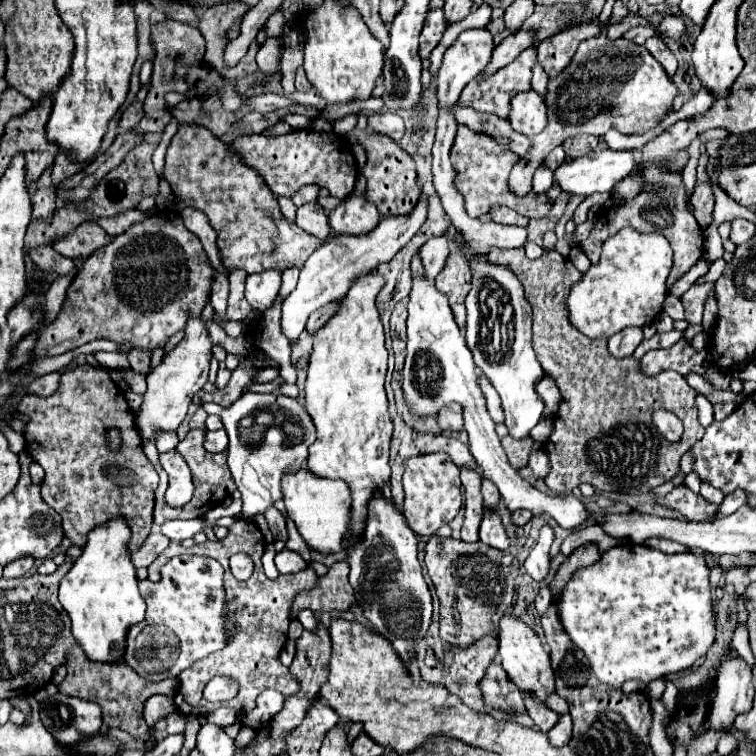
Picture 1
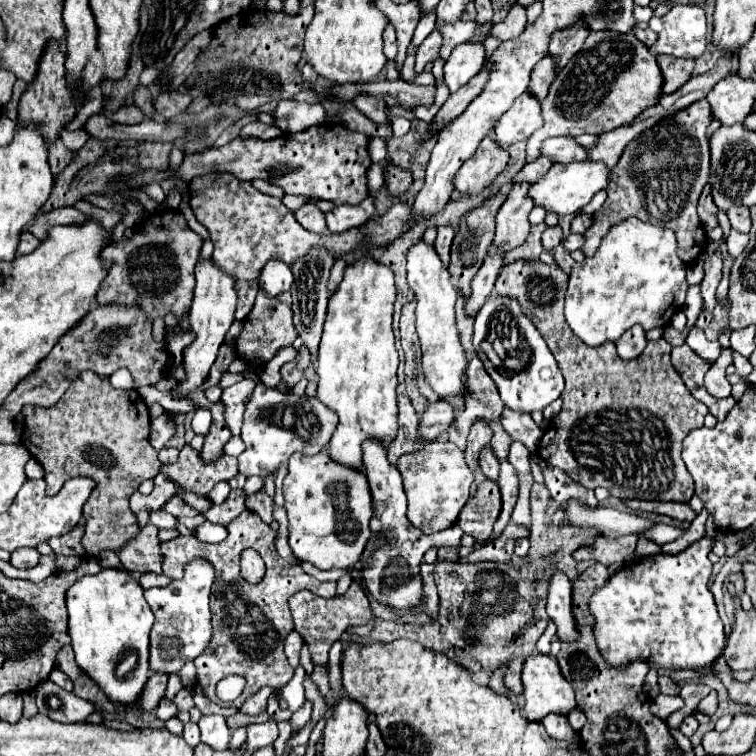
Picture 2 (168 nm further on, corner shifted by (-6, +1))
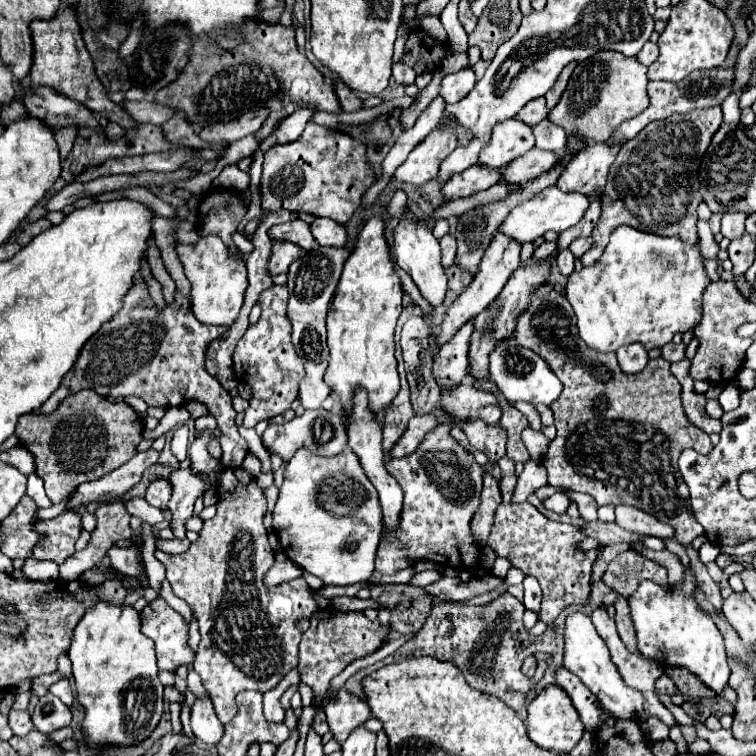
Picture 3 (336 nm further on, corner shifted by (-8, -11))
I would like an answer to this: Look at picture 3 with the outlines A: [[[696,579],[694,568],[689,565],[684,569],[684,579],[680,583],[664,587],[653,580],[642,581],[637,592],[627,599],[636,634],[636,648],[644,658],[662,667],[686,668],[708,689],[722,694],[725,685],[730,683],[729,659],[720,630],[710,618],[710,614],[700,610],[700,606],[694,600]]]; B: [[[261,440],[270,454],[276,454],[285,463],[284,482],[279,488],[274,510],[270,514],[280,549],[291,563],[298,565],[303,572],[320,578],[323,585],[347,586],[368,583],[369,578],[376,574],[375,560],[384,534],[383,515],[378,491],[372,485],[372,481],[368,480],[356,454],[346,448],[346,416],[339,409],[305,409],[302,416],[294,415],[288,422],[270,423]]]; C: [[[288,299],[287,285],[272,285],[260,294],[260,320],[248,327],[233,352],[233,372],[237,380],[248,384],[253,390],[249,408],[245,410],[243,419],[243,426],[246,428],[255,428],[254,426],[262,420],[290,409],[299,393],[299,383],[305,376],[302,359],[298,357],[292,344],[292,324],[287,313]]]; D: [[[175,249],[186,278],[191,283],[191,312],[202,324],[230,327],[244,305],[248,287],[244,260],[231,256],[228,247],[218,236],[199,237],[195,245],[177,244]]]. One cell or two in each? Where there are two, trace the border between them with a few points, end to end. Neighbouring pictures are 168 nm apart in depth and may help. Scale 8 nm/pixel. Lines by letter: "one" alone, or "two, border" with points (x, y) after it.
A: one
B: two, border (346, 448), (335, 455), (322, 456), (304, 447), (298, 450), (285, 463)
C: one
D: one

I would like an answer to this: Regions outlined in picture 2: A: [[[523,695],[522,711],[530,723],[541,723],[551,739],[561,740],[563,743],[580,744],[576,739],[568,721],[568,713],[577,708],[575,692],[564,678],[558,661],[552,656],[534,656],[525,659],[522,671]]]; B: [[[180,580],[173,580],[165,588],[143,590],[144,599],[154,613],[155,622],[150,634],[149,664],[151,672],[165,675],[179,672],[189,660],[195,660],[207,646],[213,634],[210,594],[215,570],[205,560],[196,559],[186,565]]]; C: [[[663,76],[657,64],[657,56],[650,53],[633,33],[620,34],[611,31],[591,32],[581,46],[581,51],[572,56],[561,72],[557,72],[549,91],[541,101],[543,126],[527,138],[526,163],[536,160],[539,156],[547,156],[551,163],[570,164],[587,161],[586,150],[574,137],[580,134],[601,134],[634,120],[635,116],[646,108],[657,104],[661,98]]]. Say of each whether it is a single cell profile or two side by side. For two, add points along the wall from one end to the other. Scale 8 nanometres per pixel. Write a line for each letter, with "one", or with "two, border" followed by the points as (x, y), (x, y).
A: two, border (566, 717), (550, 712), (541, 722)
B: one
C: two, border (573, 137), (570, 135), (549, 136), (538, 148), (540, 155)

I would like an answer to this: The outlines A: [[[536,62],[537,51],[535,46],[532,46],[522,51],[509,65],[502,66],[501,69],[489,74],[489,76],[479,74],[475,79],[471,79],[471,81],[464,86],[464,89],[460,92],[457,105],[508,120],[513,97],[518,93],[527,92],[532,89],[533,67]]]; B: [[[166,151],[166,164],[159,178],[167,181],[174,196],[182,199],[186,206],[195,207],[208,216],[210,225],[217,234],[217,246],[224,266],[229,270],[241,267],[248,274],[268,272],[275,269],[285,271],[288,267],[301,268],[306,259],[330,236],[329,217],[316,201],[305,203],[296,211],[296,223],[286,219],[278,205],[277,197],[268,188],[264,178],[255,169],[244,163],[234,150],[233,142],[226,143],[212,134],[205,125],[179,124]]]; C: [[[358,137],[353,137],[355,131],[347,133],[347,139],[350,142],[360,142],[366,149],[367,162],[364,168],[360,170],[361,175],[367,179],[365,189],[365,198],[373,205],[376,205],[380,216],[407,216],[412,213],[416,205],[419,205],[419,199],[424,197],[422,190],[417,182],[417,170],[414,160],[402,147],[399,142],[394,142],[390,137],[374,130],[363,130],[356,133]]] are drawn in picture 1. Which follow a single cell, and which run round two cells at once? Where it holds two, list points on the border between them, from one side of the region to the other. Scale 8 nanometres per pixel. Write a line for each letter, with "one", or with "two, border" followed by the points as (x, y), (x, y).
A: one
B: two, border (294, 224), (297, 224), (305, 232), (323, 239)
C: one

